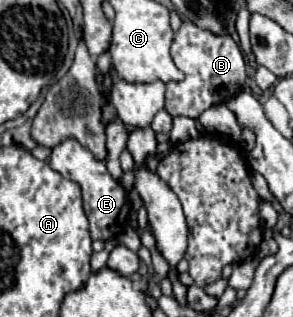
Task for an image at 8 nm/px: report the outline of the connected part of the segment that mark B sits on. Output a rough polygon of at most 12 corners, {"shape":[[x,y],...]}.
{"shape":[[184,21],[166,111],[196,119],[244,87],[246,61],[230,35]]}

